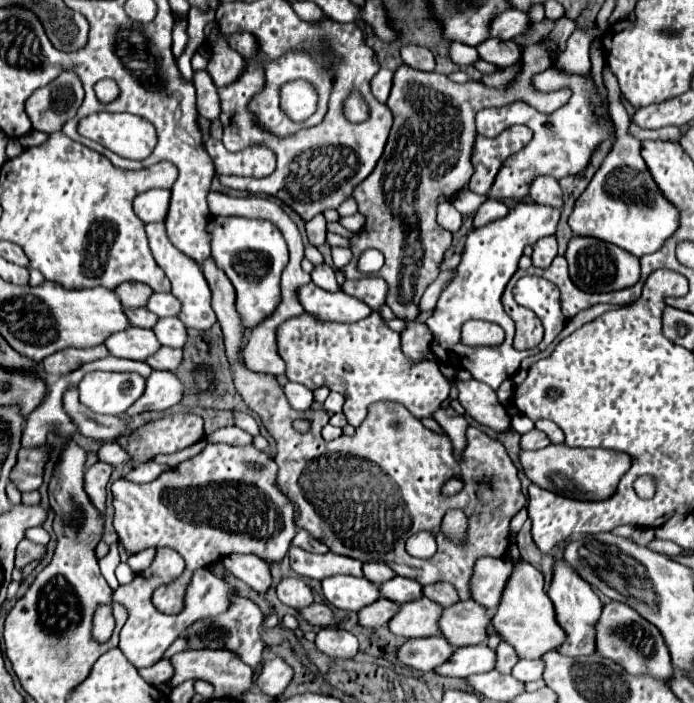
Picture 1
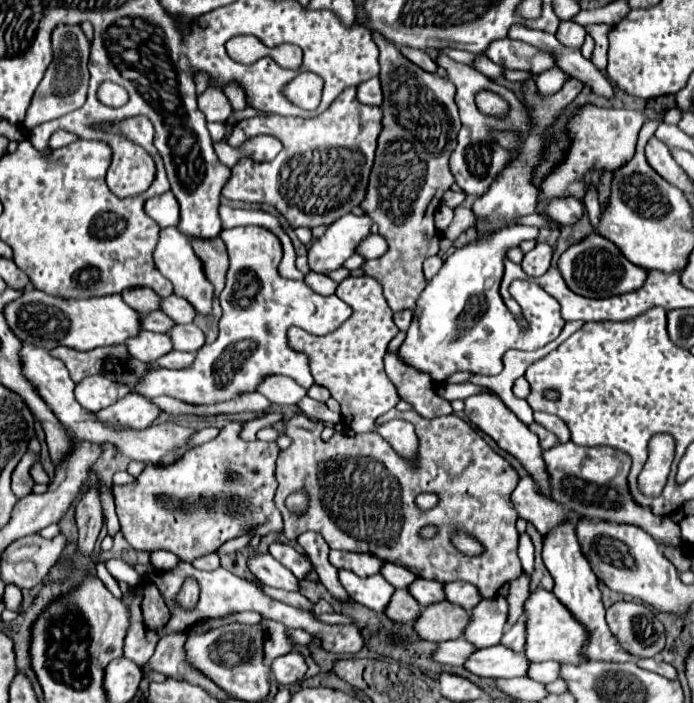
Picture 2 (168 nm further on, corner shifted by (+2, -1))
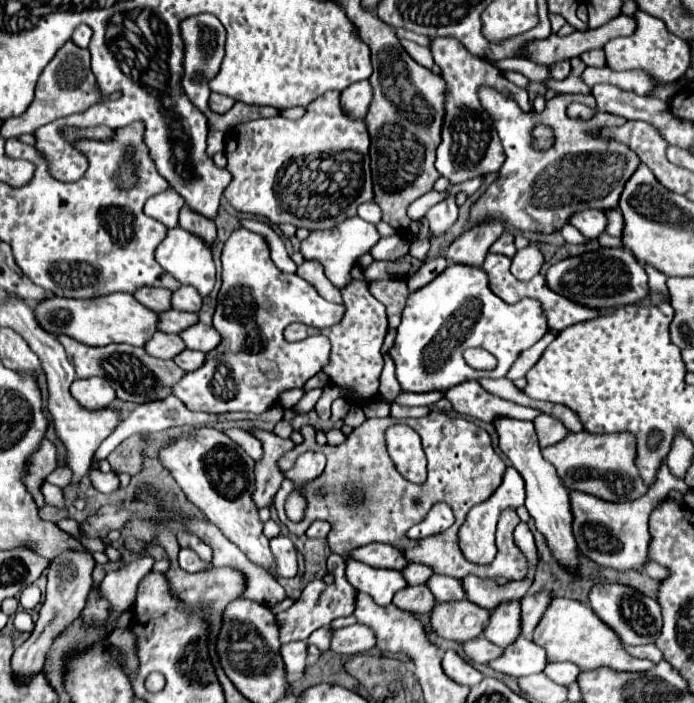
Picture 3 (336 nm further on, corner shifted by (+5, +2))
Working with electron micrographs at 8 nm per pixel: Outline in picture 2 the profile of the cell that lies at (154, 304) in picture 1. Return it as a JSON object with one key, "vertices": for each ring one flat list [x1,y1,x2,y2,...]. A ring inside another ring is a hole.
{"vertices":[[175,294,161,300,161,310,175,322,175,324,187,324,195,318,195,310,191,310,191,304,185,298,179,298]]}

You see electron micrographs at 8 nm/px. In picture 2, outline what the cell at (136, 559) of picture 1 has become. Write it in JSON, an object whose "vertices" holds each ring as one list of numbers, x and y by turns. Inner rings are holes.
{"vertices":[[153,550,153,552,149,552,149,562,153,568,165,570,165,568,179,564,179,558,175,558,175,554,171,554,167,550]]}

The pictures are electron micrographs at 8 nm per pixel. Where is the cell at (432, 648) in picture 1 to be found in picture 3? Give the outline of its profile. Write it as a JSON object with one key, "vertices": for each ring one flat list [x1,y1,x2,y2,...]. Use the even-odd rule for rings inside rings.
{"vertices":[[476,637,472,641,466,641,464,643,464,651,476,663,490,663,490,661,498,659,504,653,502,647,490,643,486,637]]}

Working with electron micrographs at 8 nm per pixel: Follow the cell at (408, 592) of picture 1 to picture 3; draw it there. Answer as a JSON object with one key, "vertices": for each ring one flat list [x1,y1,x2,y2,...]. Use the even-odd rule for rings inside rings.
{"vertices":[[432,575,432,581,426,583,430,591,434,593,436,601,458,601,466,597,466,591,462,587,460,579,446,577,446,575]]}

